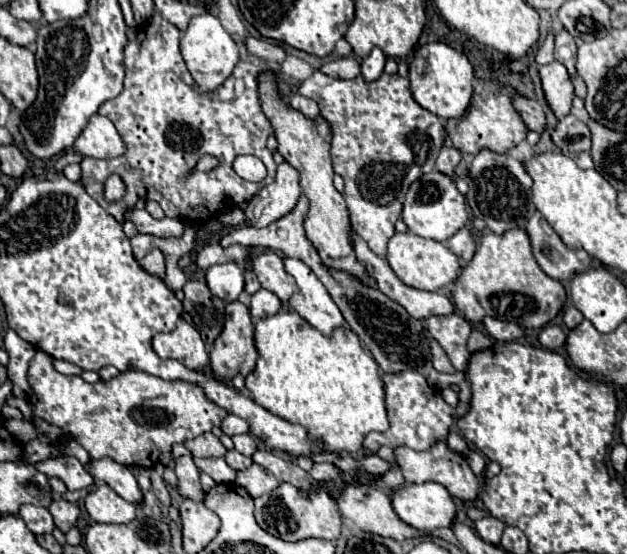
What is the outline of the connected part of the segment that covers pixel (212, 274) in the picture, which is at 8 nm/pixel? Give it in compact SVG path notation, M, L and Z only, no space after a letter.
M235 262L211 266L207 270L207 286L217 298L221 298L225 302L235 302L235 300L239 300L243 288L245 288L243 268Z

